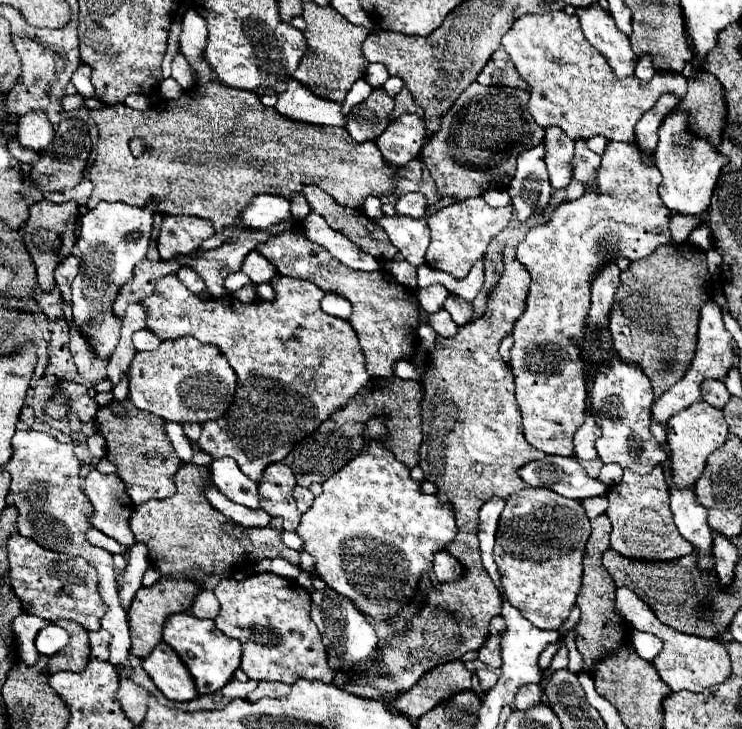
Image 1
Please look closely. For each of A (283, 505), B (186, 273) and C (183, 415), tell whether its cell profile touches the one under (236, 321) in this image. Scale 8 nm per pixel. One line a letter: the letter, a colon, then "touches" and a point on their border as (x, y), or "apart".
A: touches (266, 466)
B: touches (183, 285)
C: touches (223, 356)

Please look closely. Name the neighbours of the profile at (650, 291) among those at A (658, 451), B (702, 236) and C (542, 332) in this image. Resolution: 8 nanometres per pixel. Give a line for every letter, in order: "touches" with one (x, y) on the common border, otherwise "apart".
A: touches (639, 366)
B: touches (696, 245)
C: touches (651, 253)

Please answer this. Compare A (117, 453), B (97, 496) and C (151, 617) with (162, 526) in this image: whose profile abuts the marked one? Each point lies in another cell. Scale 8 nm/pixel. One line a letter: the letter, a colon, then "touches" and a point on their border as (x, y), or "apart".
A: touches (167, 497)
B: touches (129, 525)
C: touches (170, 577)

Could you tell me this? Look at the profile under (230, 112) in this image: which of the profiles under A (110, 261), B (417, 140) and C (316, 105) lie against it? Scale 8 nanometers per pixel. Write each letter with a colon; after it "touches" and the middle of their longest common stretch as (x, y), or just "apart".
A: touches (124, 202)
B: touches (383, 156)
C: touches (304, 122)

